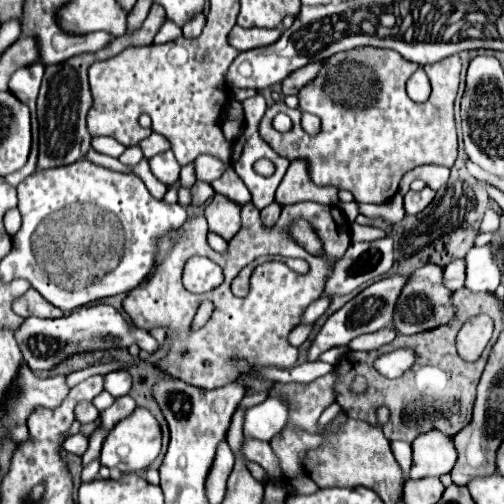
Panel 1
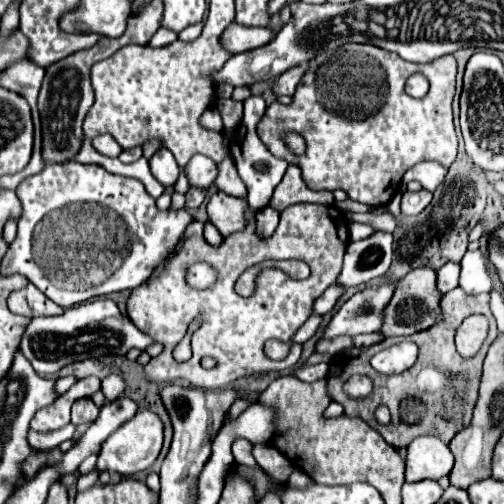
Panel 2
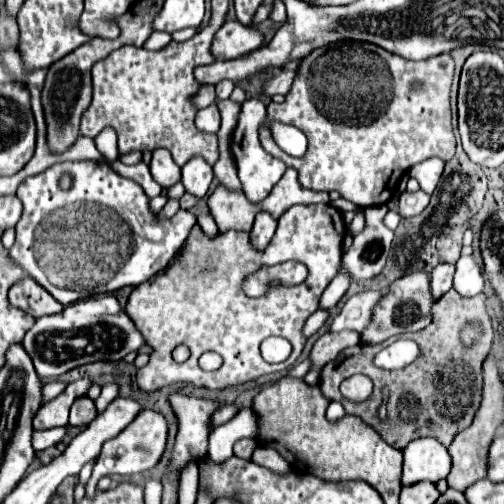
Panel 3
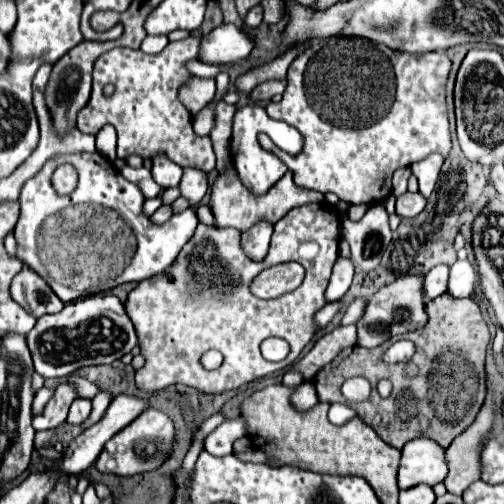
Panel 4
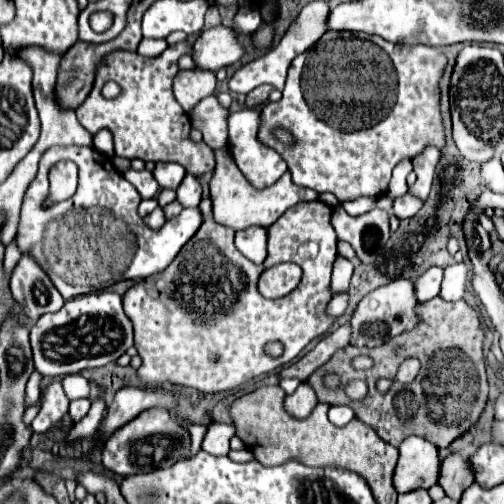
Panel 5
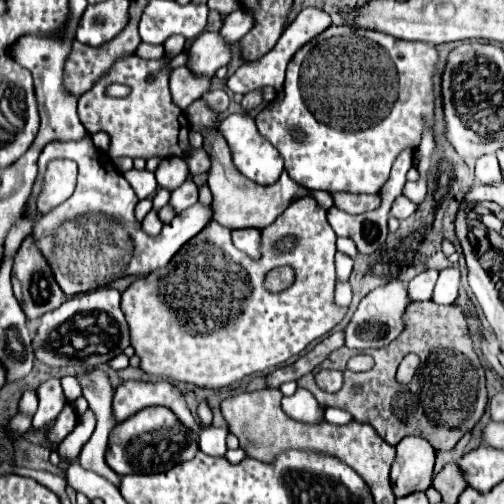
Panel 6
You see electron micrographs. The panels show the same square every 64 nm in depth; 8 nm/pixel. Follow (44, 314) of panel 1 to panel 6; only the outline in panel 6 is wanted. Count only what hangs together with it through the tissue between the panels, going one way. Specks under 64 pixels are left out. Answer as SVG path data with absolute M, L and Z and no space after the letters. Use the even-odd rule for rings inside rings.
M26 238L18 248L12 280L20 280L20 306L30 320L56 310L66 300L64 292L52 276L50 266L46 264L40 250L34 246L32 238Z

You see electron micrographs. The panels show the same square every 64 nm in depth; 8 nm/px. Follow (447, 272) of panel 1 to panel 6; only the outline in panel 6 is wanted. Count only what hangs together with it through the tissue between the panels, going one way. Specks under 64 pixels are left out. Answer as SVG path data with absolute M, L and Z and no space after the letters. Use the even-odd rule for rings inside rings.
M424 270L422 274L418 274L414 280L408 282L408 294L410 298L416 300L430 300L432 298L432 288L436 286L436 276L440 272L438 270Z

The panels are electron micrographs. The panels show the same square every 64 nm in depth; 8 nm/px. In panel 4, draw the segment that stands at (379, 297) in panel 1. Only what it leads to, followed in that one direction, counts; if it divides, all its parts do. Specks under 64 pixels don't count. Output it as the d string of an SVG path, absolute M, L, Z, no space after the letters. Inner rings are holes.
M368 296L354 298L354 300L348 304L348 308L346 308L346 312L344 312L342 320L340 320L340 326L348 326L348 324L356 326L358 320L360 320L360 316L364 316L364 308L368 306L368 300L370 300Z

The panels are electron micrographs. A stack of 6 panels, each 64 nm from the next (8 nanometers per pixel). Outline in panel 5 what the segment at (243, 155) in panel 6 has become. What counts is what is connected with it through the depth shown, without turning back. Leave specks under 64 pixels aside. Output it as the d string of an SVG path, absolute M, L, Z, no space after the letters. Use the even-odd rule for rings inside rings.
M243 108L231 113L228 117L228 148L234 162L250 184L258 184L258 190L272 186L288 168L280 154L272 152L258 140L258 132L261 125L260 112L252 108Z

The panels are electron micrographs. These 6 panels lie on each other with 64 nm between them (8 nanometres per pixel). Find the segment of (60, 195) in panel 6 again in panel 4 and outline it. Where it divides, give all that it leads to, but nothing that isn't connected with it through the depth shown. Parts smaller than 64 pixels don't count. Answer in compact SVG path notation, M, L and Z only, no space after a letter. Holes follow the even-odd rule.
M70 164L59 166L52 176L52 184L58 190L58 194L70 194L76 188L76 182L76 170Z

